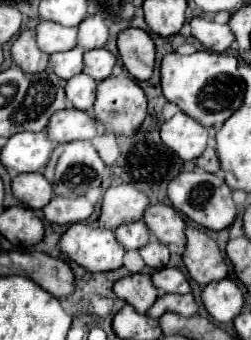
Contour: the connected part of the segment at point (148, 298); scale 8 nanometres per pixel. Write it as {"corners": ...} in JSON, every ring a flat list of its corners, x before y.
{"corners":[[135,273,135,275,127,275,127,277,119,279,113,285,113,291,117,293,117,297,121,297,129,305,133,305,139,313,147,313,147,309,159,297,159,291,155,289,151,275,147,275,147,273]]}

